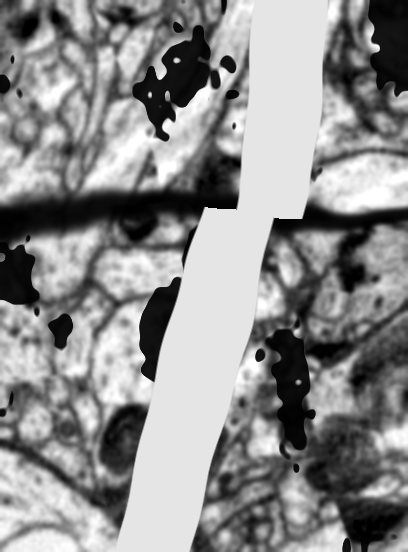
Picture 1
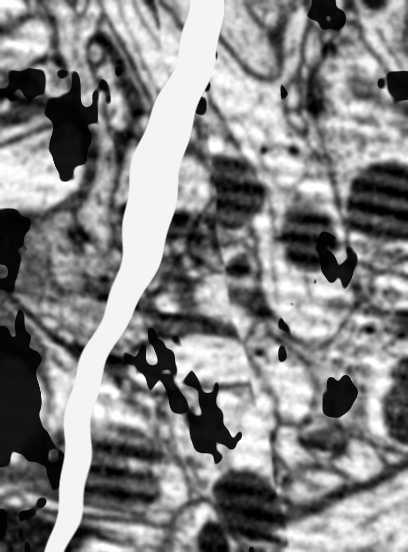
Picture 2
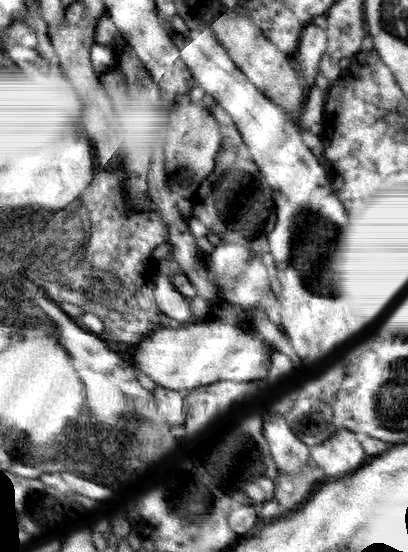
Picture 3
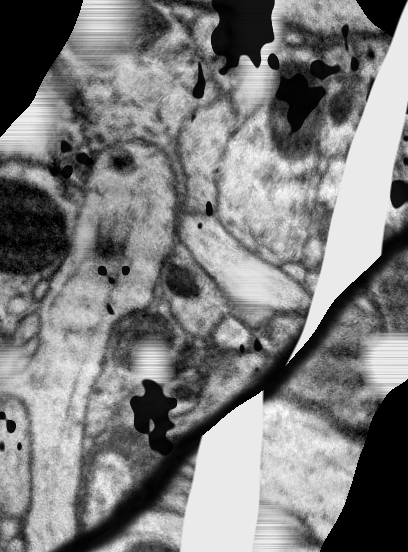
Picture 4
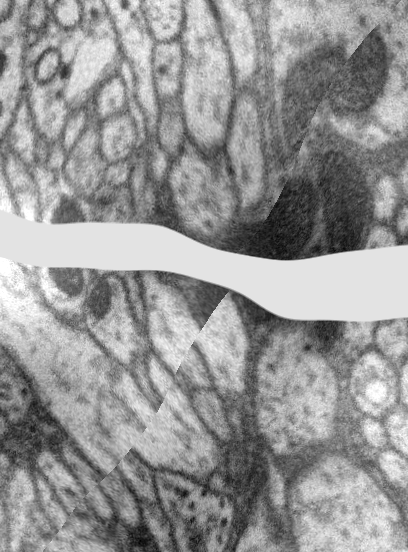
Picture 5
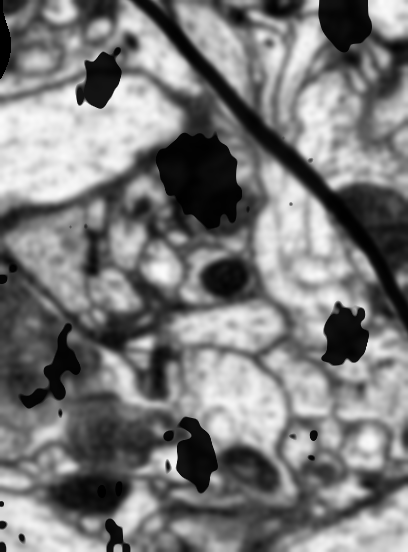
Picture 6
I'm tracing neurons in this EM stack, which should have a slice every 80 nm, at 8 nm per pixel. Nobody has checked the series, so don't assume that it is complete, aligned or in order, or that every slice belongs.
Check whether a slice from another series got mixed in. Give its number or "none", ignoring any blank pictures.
5

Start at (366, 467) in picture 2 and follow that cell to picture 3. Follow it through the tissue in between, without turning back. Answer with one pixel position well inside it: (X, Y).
(338, 457)

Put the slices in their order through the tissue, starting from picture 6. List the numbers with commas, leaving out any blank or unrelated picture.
6, 1, 4, 2, 3

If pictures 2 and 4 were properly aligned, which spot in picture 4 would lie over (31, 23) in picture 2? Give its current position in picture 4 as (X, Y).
(112, 550)

